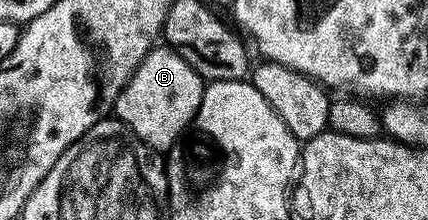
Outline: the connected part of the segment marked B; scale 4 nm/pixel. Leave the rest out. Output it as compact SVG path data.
M155 46L139 62L127 86L117 95L116 119L154 150L172 149L195 118L205 84L201 75L168 46Z

